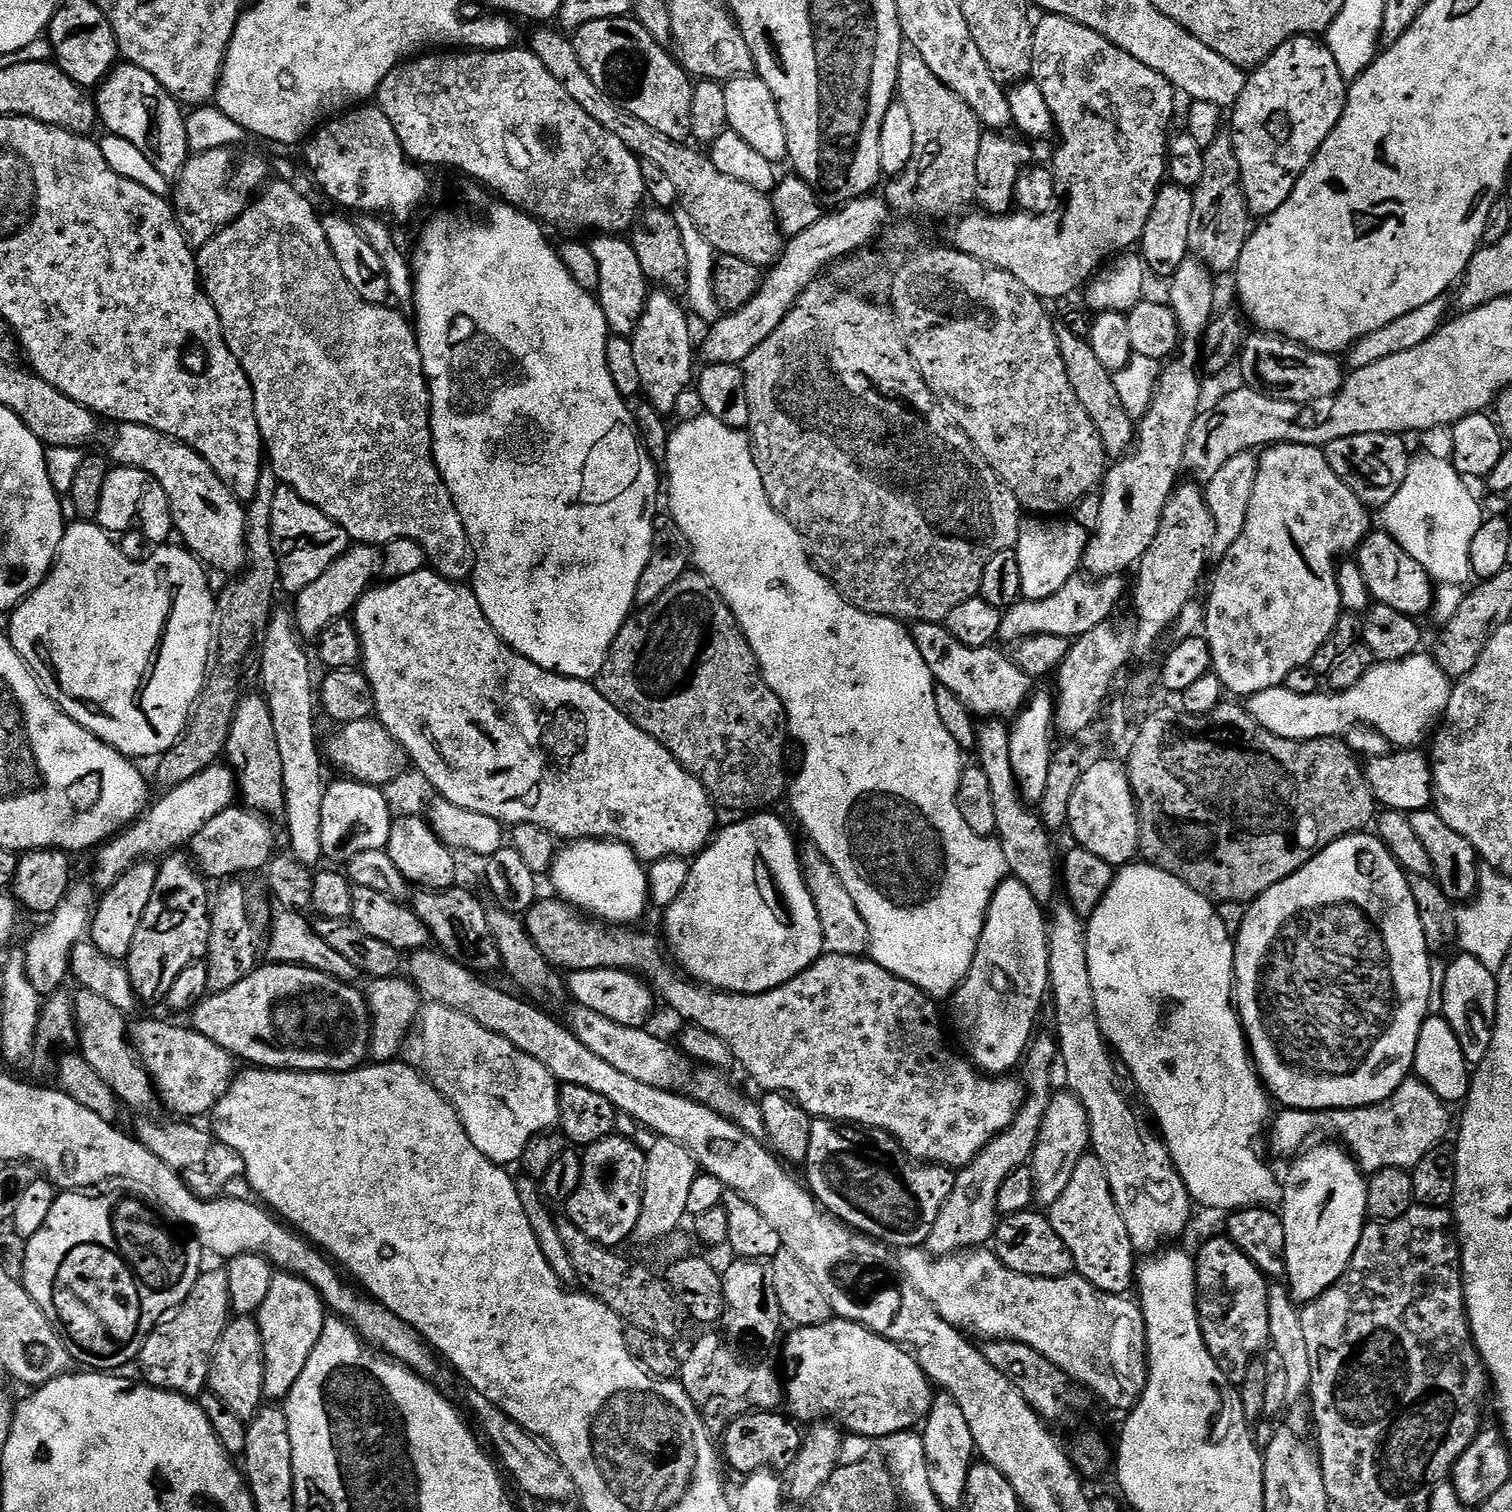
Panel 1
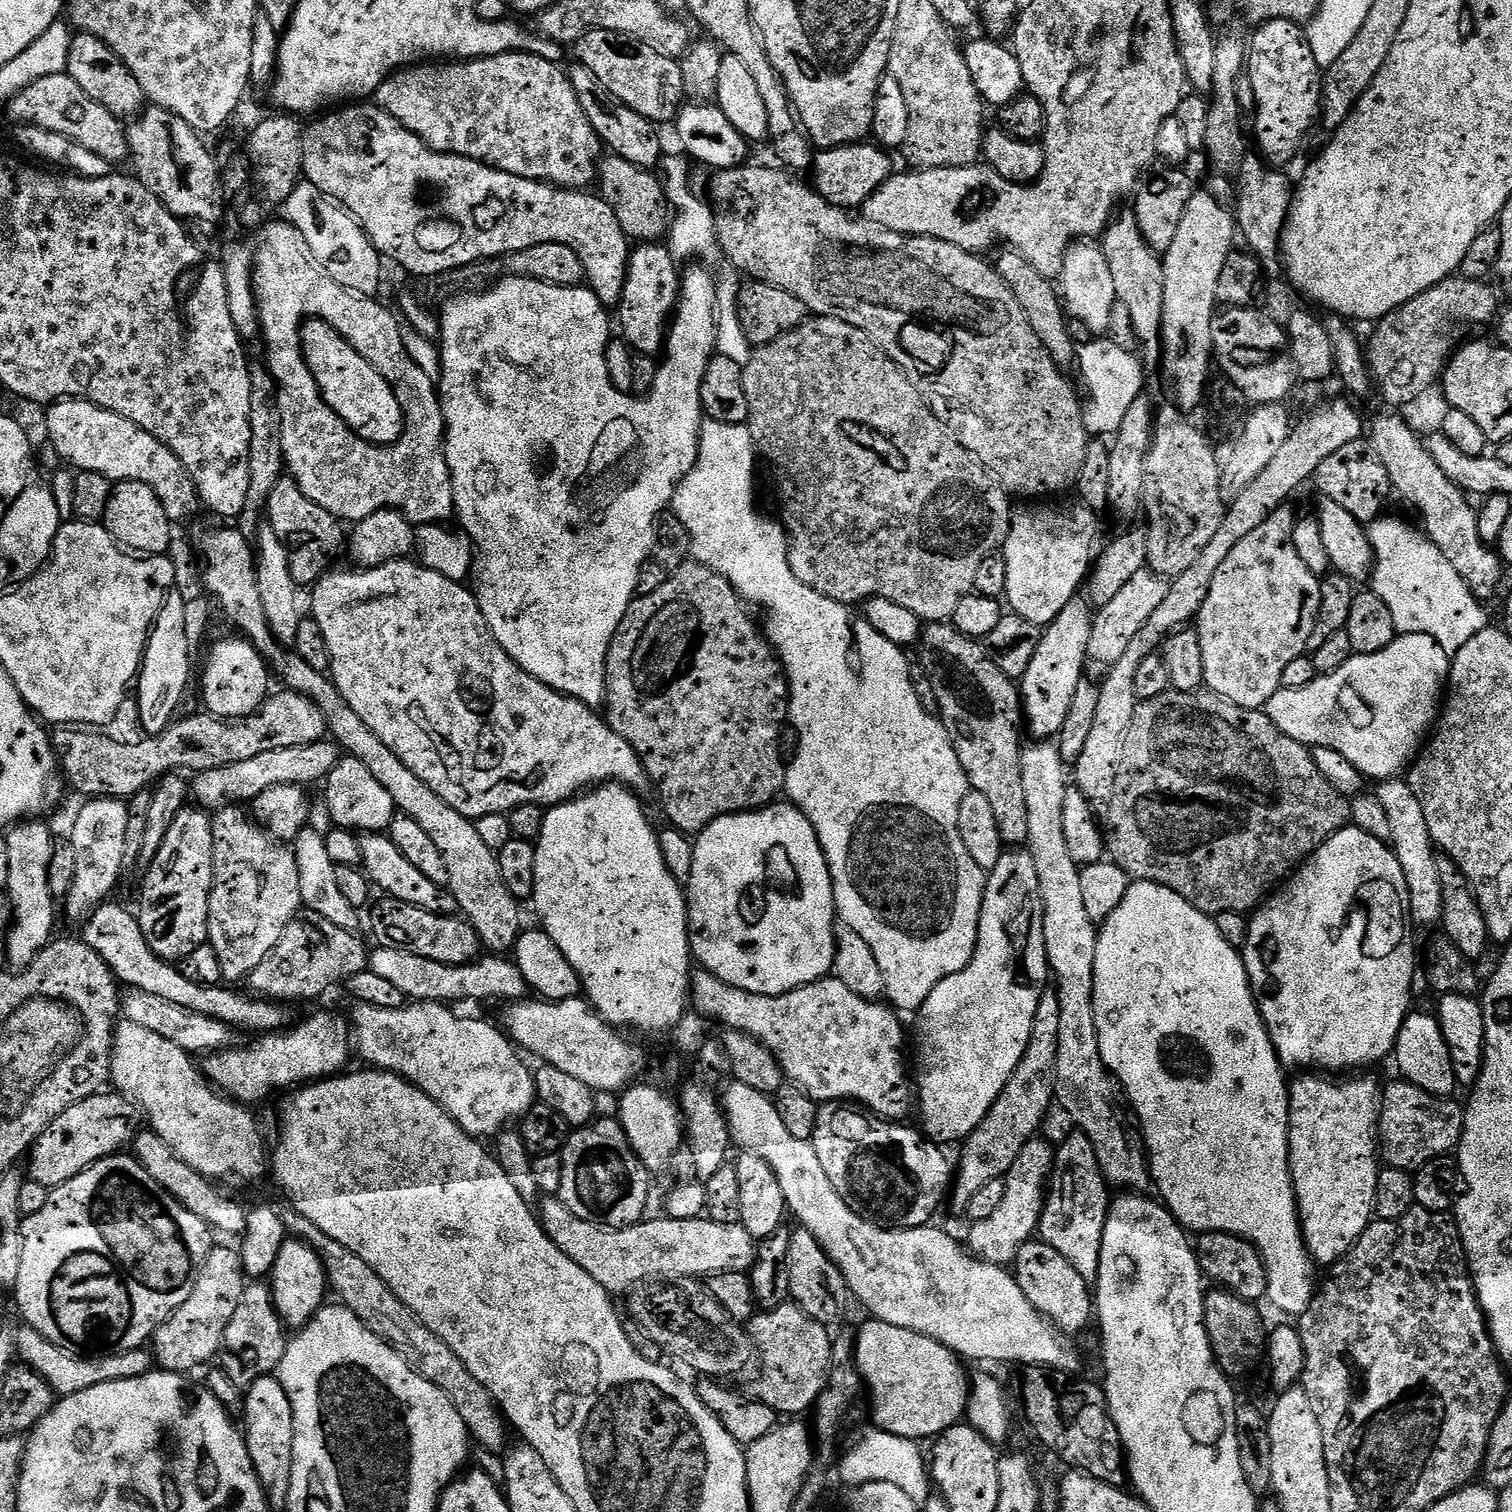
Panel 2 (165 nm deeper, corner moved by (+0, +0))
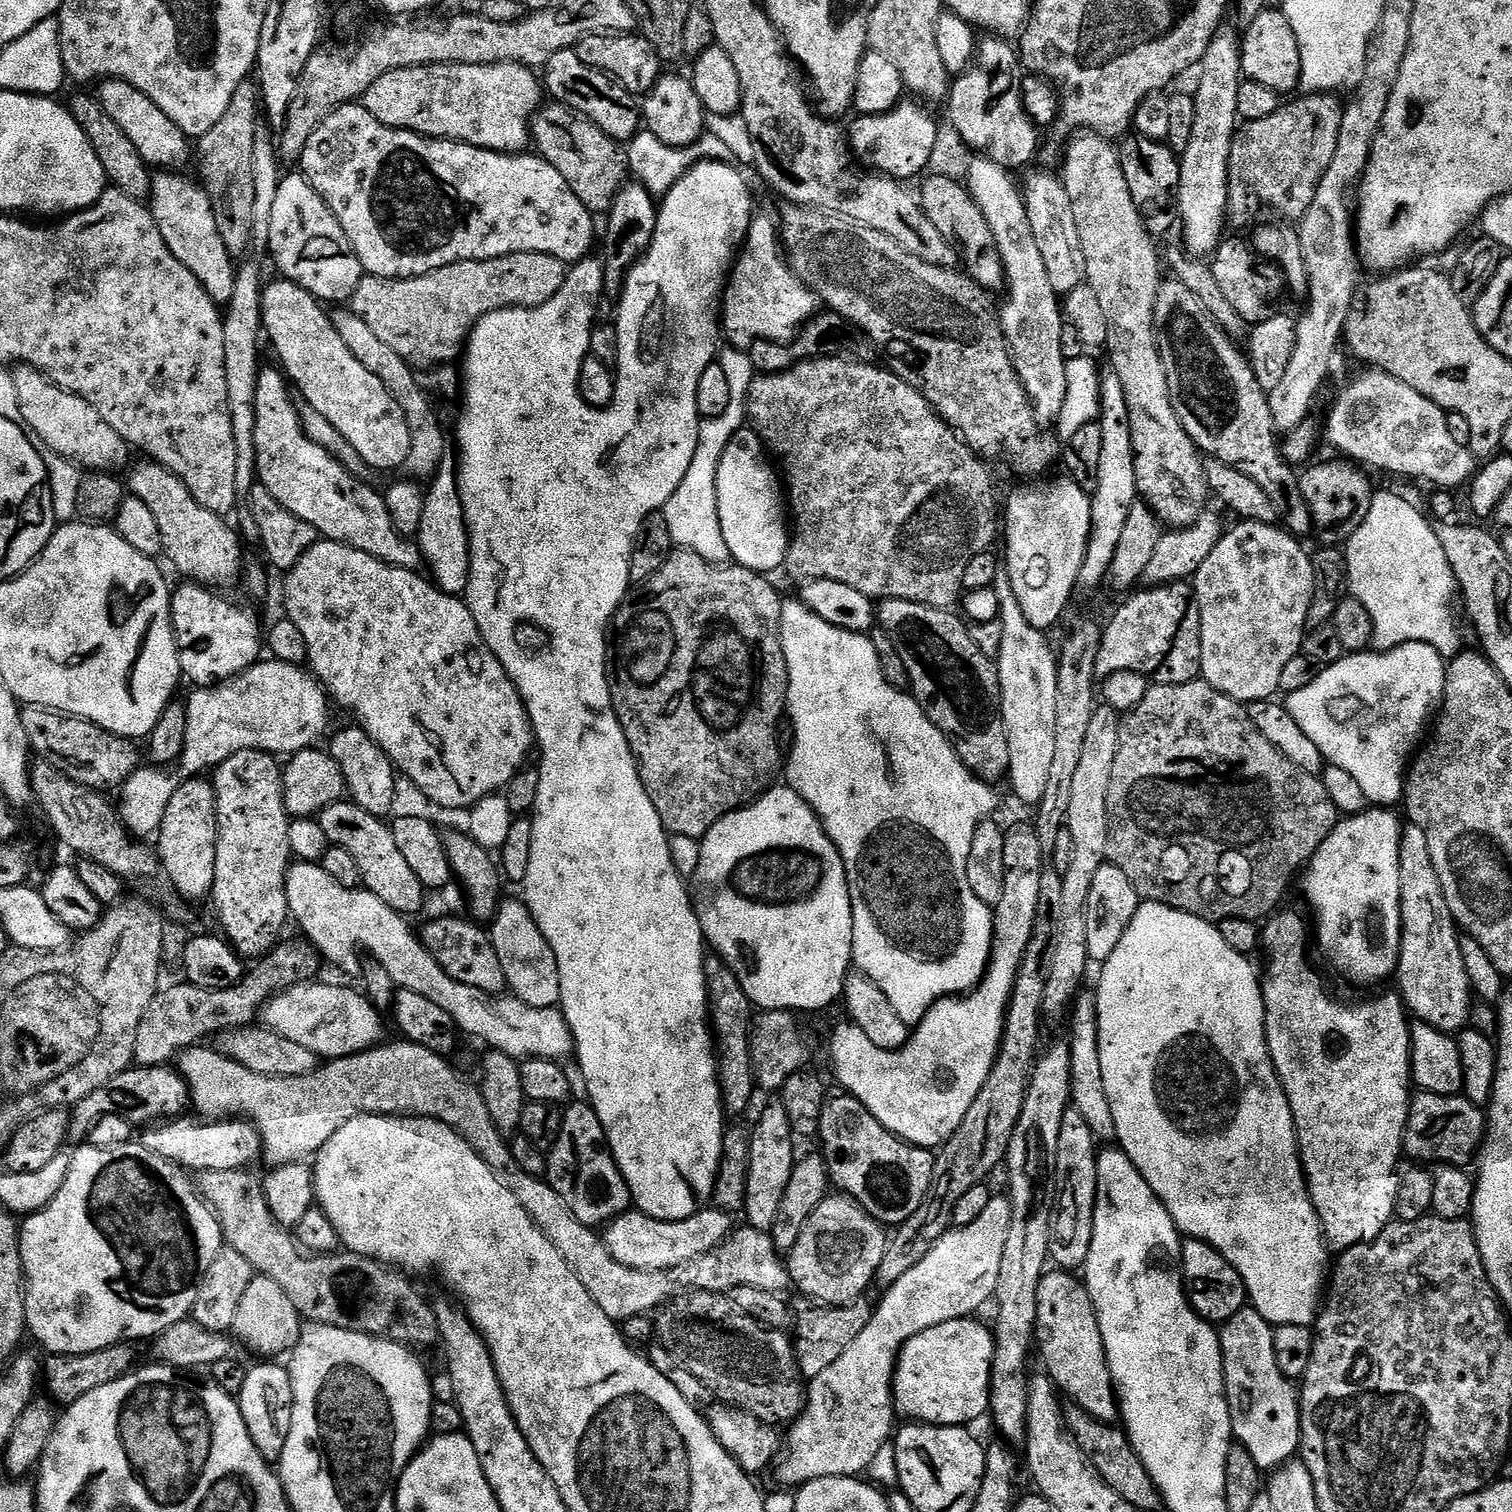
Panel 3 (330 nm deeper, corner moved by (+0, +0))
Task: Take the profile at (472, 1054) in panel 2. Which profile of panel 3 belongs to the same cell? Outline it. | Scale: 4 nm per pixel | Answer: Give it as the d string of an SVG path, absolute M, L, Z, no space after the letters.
M305 982L285 988L269 999L262 1009L262 1020L273 1032L282 1034L282 1038L290 1038L290 1042L298 1042L298 1046L306 1046L318 1058L325 1061L337 1060L343 1056L354 1056L368 1048L377 1047L381 1043L380 1035L384 1032L384 1024L380 1021L381 1013L373 1006L363 991L355 992L352 988L343 988L340 984L316 984Z

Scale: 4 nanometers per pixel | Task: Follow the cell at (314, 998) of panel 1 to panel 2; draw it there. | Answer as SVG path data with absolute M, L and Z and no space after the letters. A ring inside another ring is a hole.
M105 902L92 911L92 915L83 921L84 936L82 942L94 950L106 962L106 966L115 974L117 981L129 989L146 990L146 994L154 994L166 1002L174 1002L174 1006L186 1006L186 1010L194 1010L198 1014L206 1014L218 1022L227 1024L233 1030L241 1028L252 1034L271 1034L281 1031L284 1024L285 1005L263 998L253 998L243 991L231 992L228 986L204 988L201 984L190 982L180 972L175 963L158 958L154 950L150 950L150 942L146 942L146 934L142 934L137 913L127 912L120 904ZM223 1000L237 1004L244 1012L252 1012L247 1016L244 1012L235 1012L232 1008L224 1008Z

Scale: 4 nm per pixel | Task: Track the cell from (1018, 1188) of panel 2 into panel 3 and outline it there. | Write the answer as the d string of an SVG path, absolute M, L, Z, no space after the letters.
M993 1195L986 1211L970 1222L970 1226L953 1227L914 1266L914 1270L906 1270L892 1288L883 1293L880 1305L875 1305L870 1322L866 1322L866 1330L850 1342L850 1347L837 1358L822 1374L811 1377L806 1388L806 1403L800 1417L792 1421L786 1432L786 1443L782 1455L775 1465L774 1473L784 1486L803 1486L811 1480L827 1476L859 1477L867 1473L870 1462L874 1462L874 1454L889 1443L893 1435L892 1416L894 1417L894 1401L892 1399L892 1379L896 1373L896 1360L900 1356L900 1348L914 1334L922 1334L922 1330L930 1330L930 1326L938 1326L942 1322L963 1320L976 1314L984 1303L991 1301L996 1295L998 1286L998 1269L1002 1266L1002 1250L1006 1247L1006 1234L1010 1234L1010 1218L1012 1217L1012 1201L1007 1195Z

